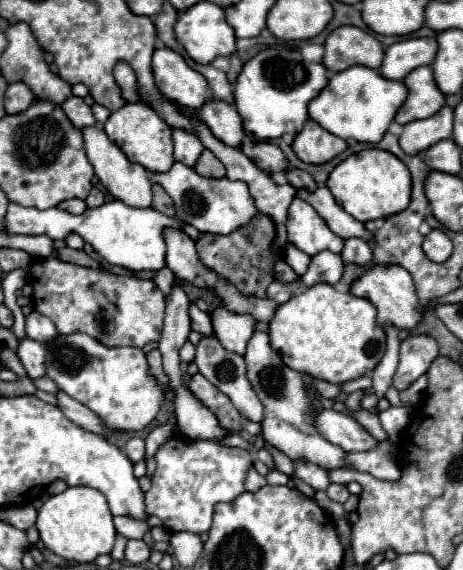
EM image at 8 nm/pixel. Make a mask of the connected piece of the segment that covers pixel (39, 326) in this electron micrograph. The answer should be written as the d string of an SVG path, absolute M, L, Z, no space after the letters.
M33 311L29 317L27 317L27 337L29 339L35 339L39 343L49 343L51 339L55 339L57 335L57 329L55 325L51 323L51 319L47 319L45 315L39 315L37 311Z

